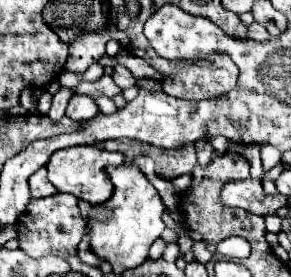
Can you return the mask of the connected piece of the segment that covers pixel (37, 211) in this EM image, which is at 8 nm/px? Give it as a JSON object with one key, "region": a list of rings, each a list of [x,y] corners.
{"region":[[[52,194],[46,198],[32,198],[26,210],[20,214],[16,222],[18,244],[30,258],[42,258],[48,254],[68,258],[78,250],[80,240],[86,234],[86,222],[78,208],[78,198],[74,194]]]}

